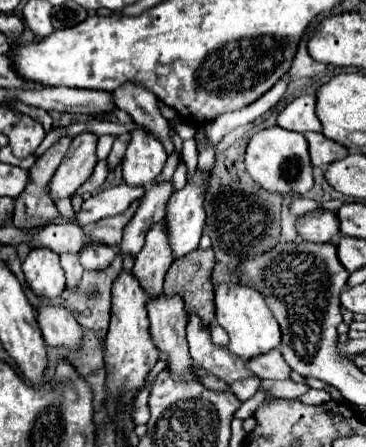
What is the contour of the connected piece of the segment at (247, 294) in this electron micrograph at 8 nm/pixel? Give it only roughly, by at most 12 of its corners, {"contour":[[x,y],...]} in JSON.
{"contour":[[239,282],[215,288],[215,320],[241,360],[281,344],[263,294]]}

